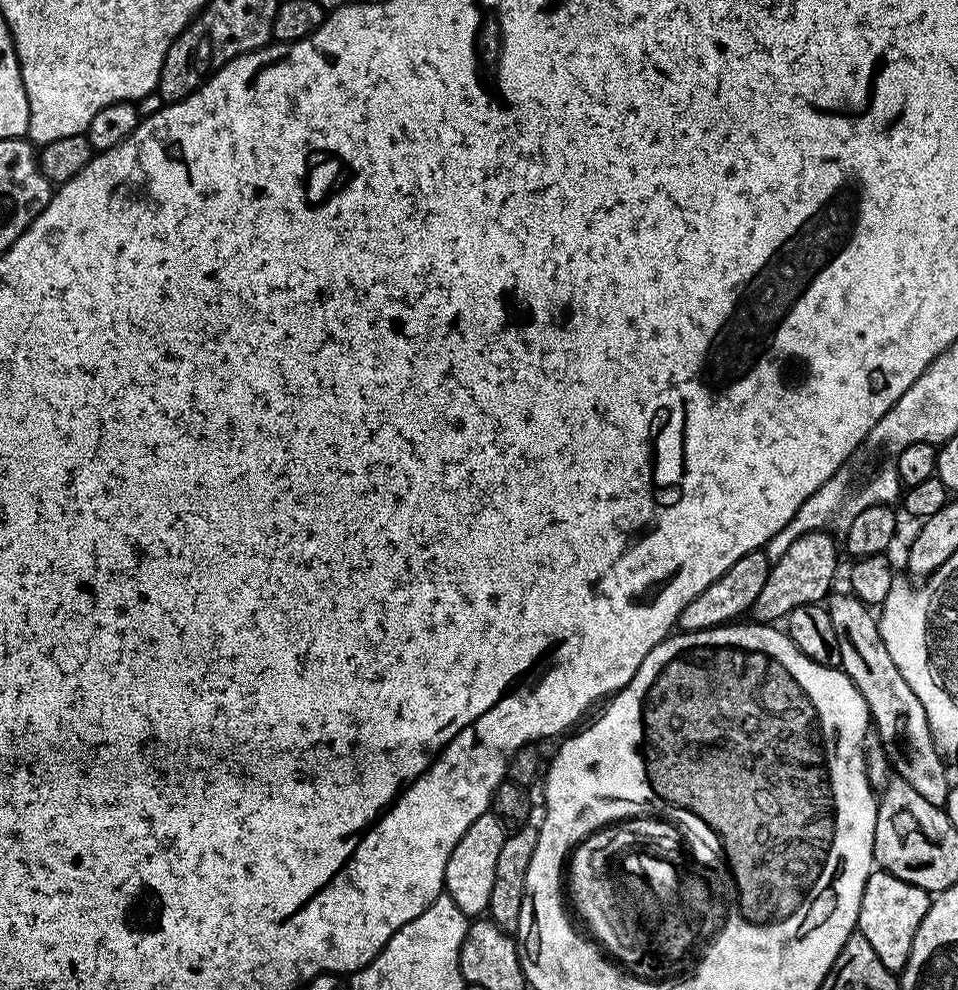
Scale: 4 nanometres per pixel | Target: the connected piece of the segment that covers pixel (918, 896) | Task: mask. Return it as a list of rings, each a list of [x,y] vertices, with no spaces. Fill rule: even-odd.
[[[874,870],[869,874],[868,881],[860,903],[860,919],[858,931],[874,946],[874,954],[889,968],[893,974],[903,972],[908,955],[914,942],[914,934],[926,918],[926,910],[930,903],[930,893],[914,886],[910,882],[902,882],[894,874],[883,870]]]

